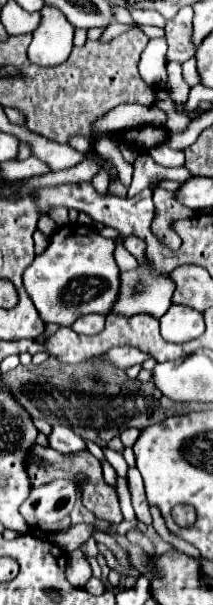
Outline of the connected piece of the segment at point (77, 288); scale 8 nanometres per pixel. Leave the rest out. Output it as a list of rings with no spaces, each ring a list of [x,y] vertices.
[[[65,224],[49,240],[43,254],[23,274],[23,284],[45,324],[71,326],[81,314],[107,314],[117,298],[119,268],[113,258],[115,242],[103,238],[93,226]]]

